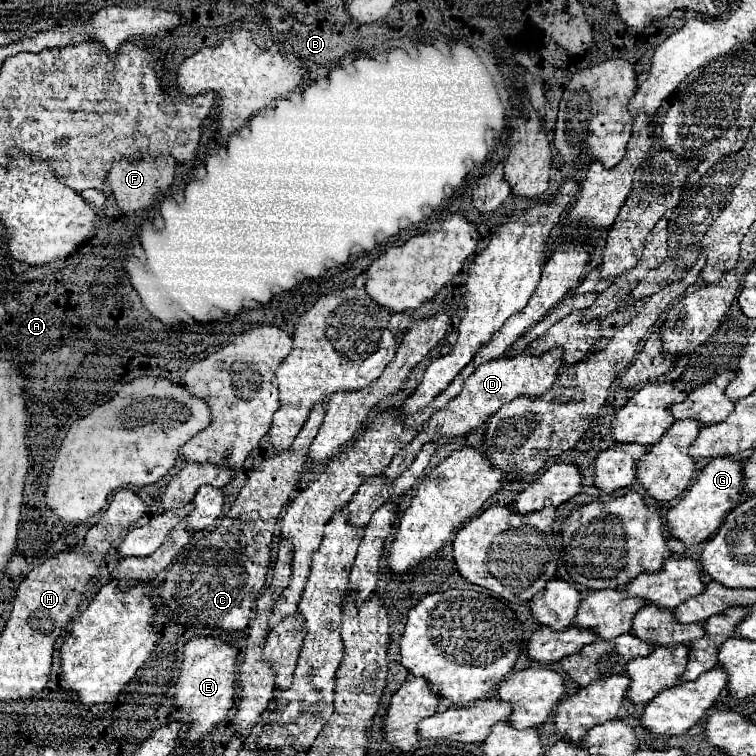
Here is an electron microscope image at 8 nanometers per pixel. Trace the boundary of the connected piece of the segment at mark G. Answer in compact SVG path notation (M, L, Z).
M729 456L713 458L699 472L695 484L687 490L685 498L667 512L667 526L671 528L671 534L683 540L685 546L709 540L723 524L727 512L737 506L741 492L743 492L743 464Z

